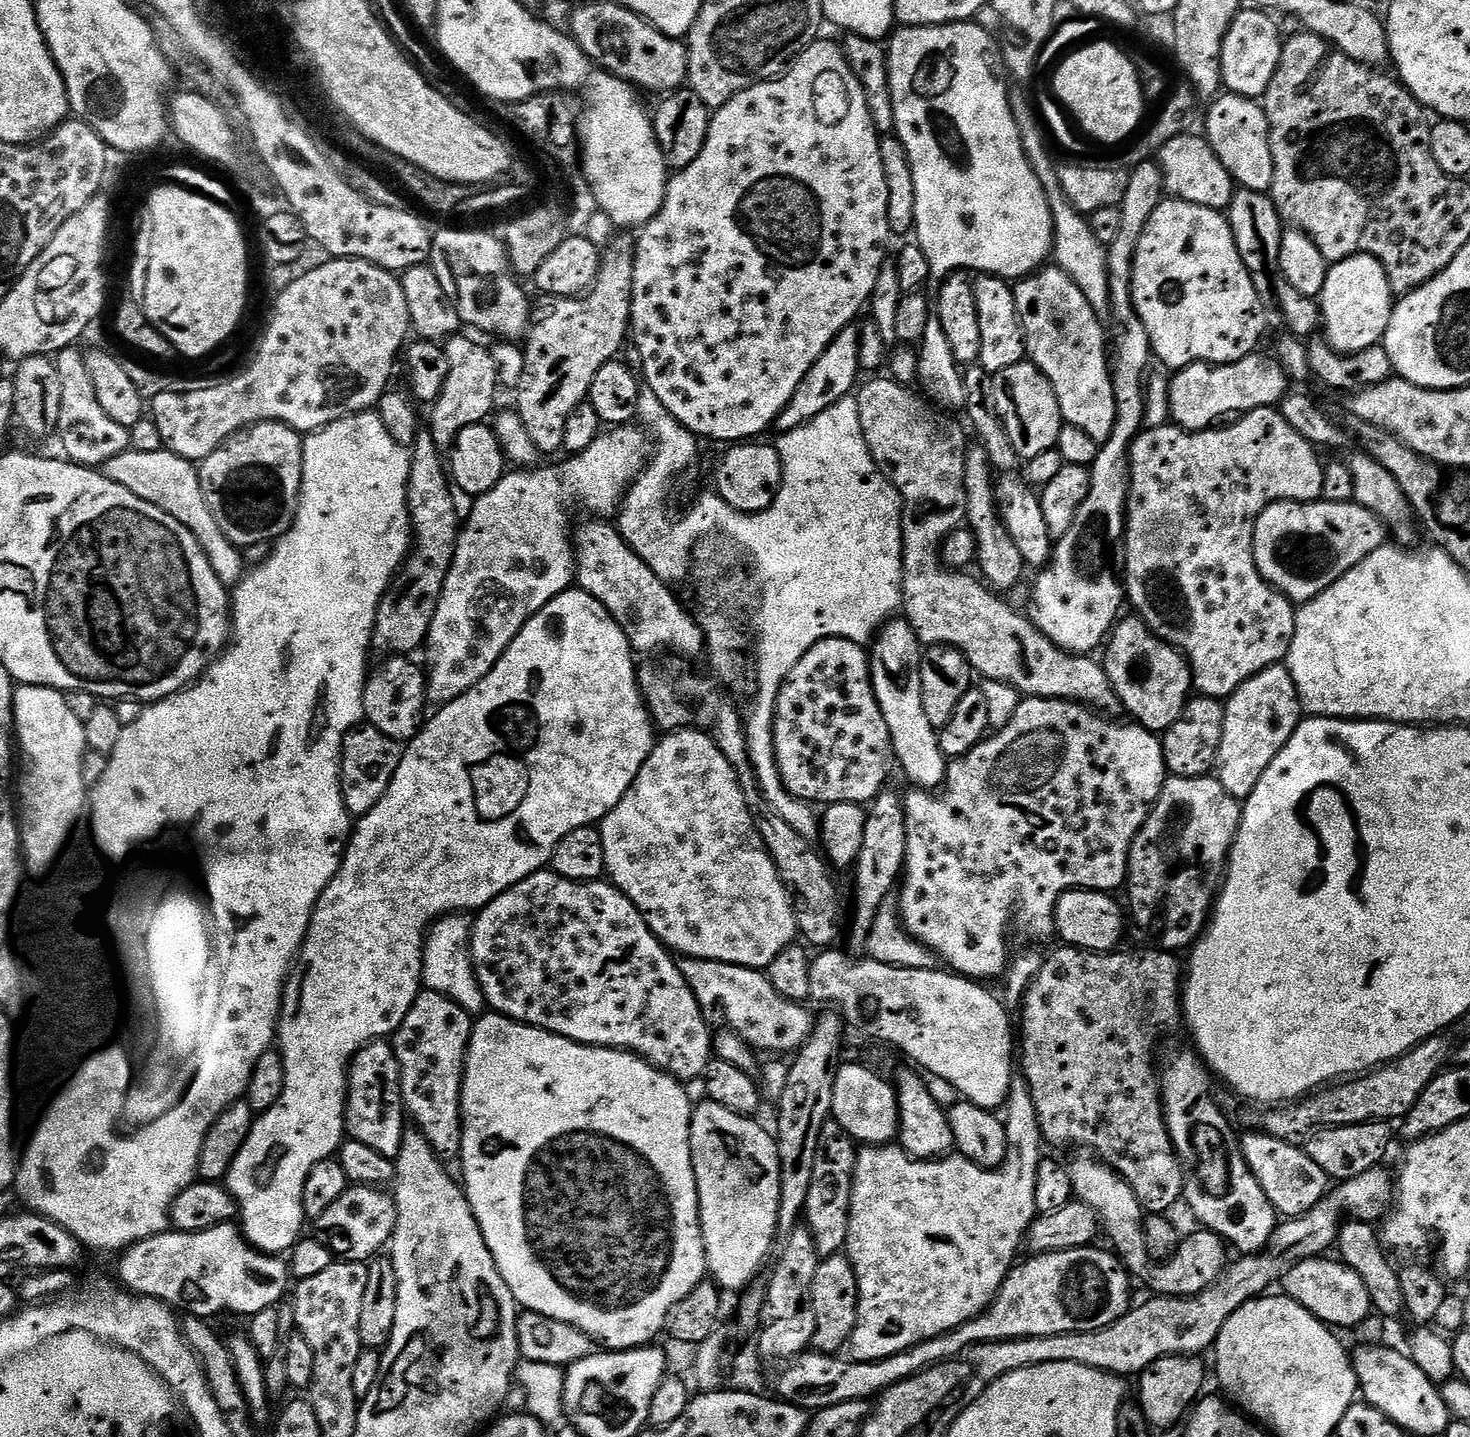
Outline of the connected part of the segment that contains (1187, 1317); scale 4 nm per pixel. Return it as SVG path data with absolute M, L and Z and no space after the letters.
M1381 1166L1379 1168L1375 1168L1374 1170L1366 1170L1366 1174L1358 1174L1358 1178L1350 1178L1349 1180L1341 1180L1339 1183L1335 1185L1327 1194L1325 1194L1322 1199L1315 1204L1313 1208L1310 1210L1306 1210L1306 1214L1302 1214L1301 1216L1293 1216L1291 1218L1284 1218L1279 1221L1276 1225L1276 1229L1274 1230L1274 1234L1270 1238L1270 1242L1264 1247L1261 1252L1255 1252L1253 1256L1245 1256L1241 1255L1240 1260L1234 1261L1234 1259L1227 1265L1221 1275L1217 1278L1216 1281L1210 1287L1202 1290L1201 1293L1196 1296L1188 1296L1188 1297L1180 1297L1180 1296L1162 1296L1162 1295L1153 1295L1150 1299L1145 1302L1145 1304L1137 1303L1135 1306L1129 1308L1128 1312L1122 1318L1118 1318L1118 1322L1114 1322L1110 1326L1106 1326L1102 1330L1090 1330L1089 1332L1071 1332L1070 1334L1050 1334L1049 1336L1035 1336L1034 1338L1018 1338L1017 1340L999 1340L998 1342L986 1342L985 1344L971 1344L969 1348L966 1350L962 1350L962 1354L958 1354L954 1357L954 1362L951 1364L956 1364L956 1362L962 1362L962 1364L958 1364L958 1366L954 1366L954 1372L952 1374L956 1374L954 1376L954 1386L960 1386L960 1390L964 1392L964 1390L970 1390L970 1392L966 1392L964 1394L964 1400L967 1404L972 1404L976 1399L983 1394L990 1387L990 1385L995 1382L998 1378L1002 1378L1002 1374L1010 1374L1014 1370L1022 1370L1023 1368L1029 1368L1030 1366L1042 1366L1046 1362L1078 1362L1082 1366L1086 1366L1087 1368L1097 1368L1098 1370L1102 1370L1103 1372L1110 1372L1113 1376L1122 1376L1125 1378L1135 1377L1137 1374L1145 1372L1149 1368L1151 1364L1154 1362L1158 1362L1162 1358L1166 1358L1167 1356L1195 1356L1199 1357L1200 1352L1204 1352L1213 1347L1216 1343L1216 1339L1218 1338L1218 1334L1222 1330L1222 1326L1226 1326L1226 1322L1233 1316L1236 1311L1238 1311L1241 1306L1243 1306L1246 1302L1250 1302L1251 1300L1257 1299L1265 1293L1269 1291L1268 1288L1271 1284L1279 1285L1281 1281L1283 1281L1284 1276L1287 1272L1292 1270L1294 1266L1298 1266L1298 1262L1304 1262L1306 1260L1314 1260L1325 1255L1324 1252L1327 1250L1331 1244L1335 1245L1337 1243L1338 1237L1340 1235L1340 1225L1344 1223L1346 1218L1351 1218L1354 1220L1367 1220L1369 1222L1380 1222L1387 1217L1388 1213L1392 1211L1394 1207L1394 1176L1390 1171L1387 1172L1387 1167Z

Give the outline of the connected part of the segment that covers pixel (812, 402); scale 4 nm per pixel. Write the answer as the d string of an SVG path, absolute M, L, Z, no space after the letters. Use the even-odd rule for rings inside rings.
M849 326L836 334L836 337L826 346L826 350L810 366L806 378L798 386L798 390L792 396L791 402L784 407L778 421L781 429L787 430L796 427L817 416L822 409L830 407L842 397L849 395L857 387L856 375L861 375L862 369L858 362L858 346L860 334L855 327Z

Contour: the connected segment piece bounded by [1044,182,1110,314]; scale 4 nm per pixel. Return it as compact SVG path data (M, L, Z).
M1054 182L1044 189L1048 205L1052 211L1052 256L1055 267L1061 268L1070 278L1074 278L1074 286L1086 294L1086 302L1098 314L1108 312L1110 302L1110 286L1108 285L1108 249L1098 238L1094 238L1094 230L1090 230L1085 213L1079 212L1062 194L1062 186Z

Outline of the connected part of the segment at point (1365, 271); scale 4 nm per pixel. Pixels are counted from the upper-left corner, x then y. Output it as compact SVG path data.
M1360 252L1356 256L1348 256L1345 260L1335 261L1326 274L1326 286L1322 286L1322 294L1318 298L1322 336L1335 352L1361 352L1370 346L1381 343L1386 334L1386 326L1390 326L1390 314L1394 307L1394 293L1386 270L1378 258Z

